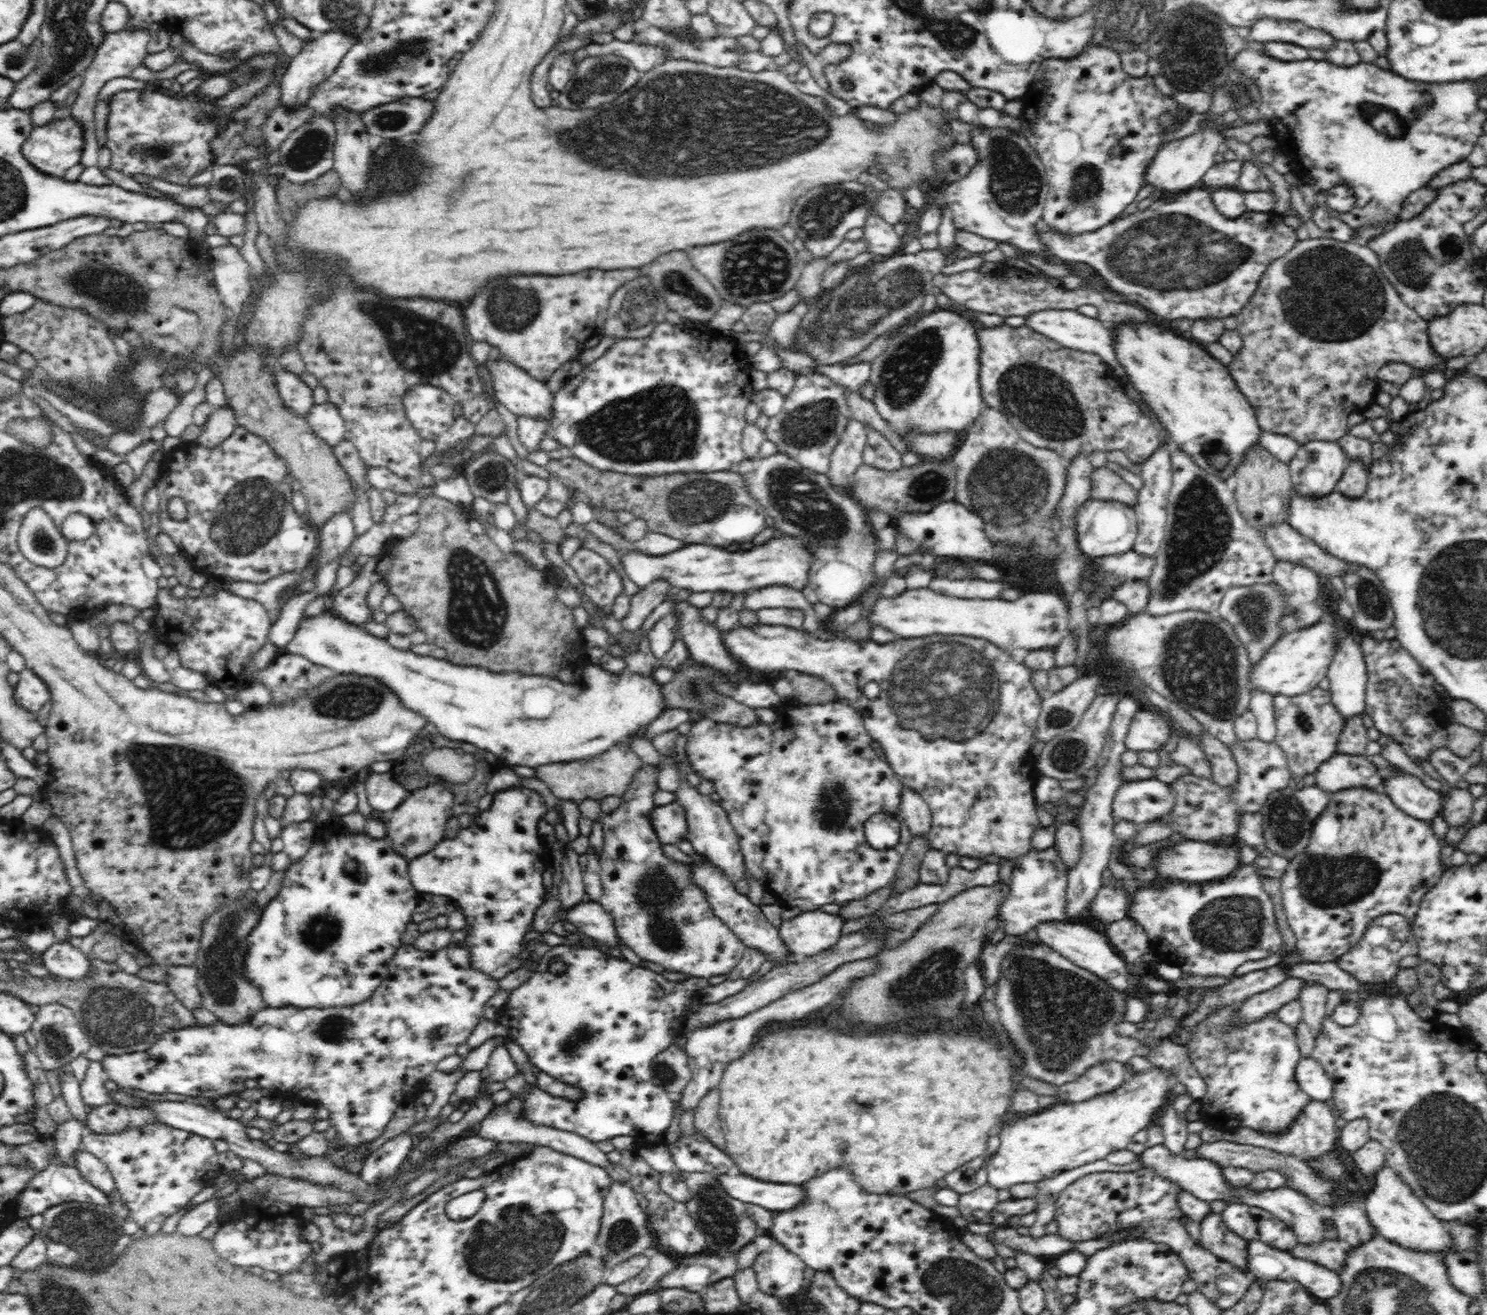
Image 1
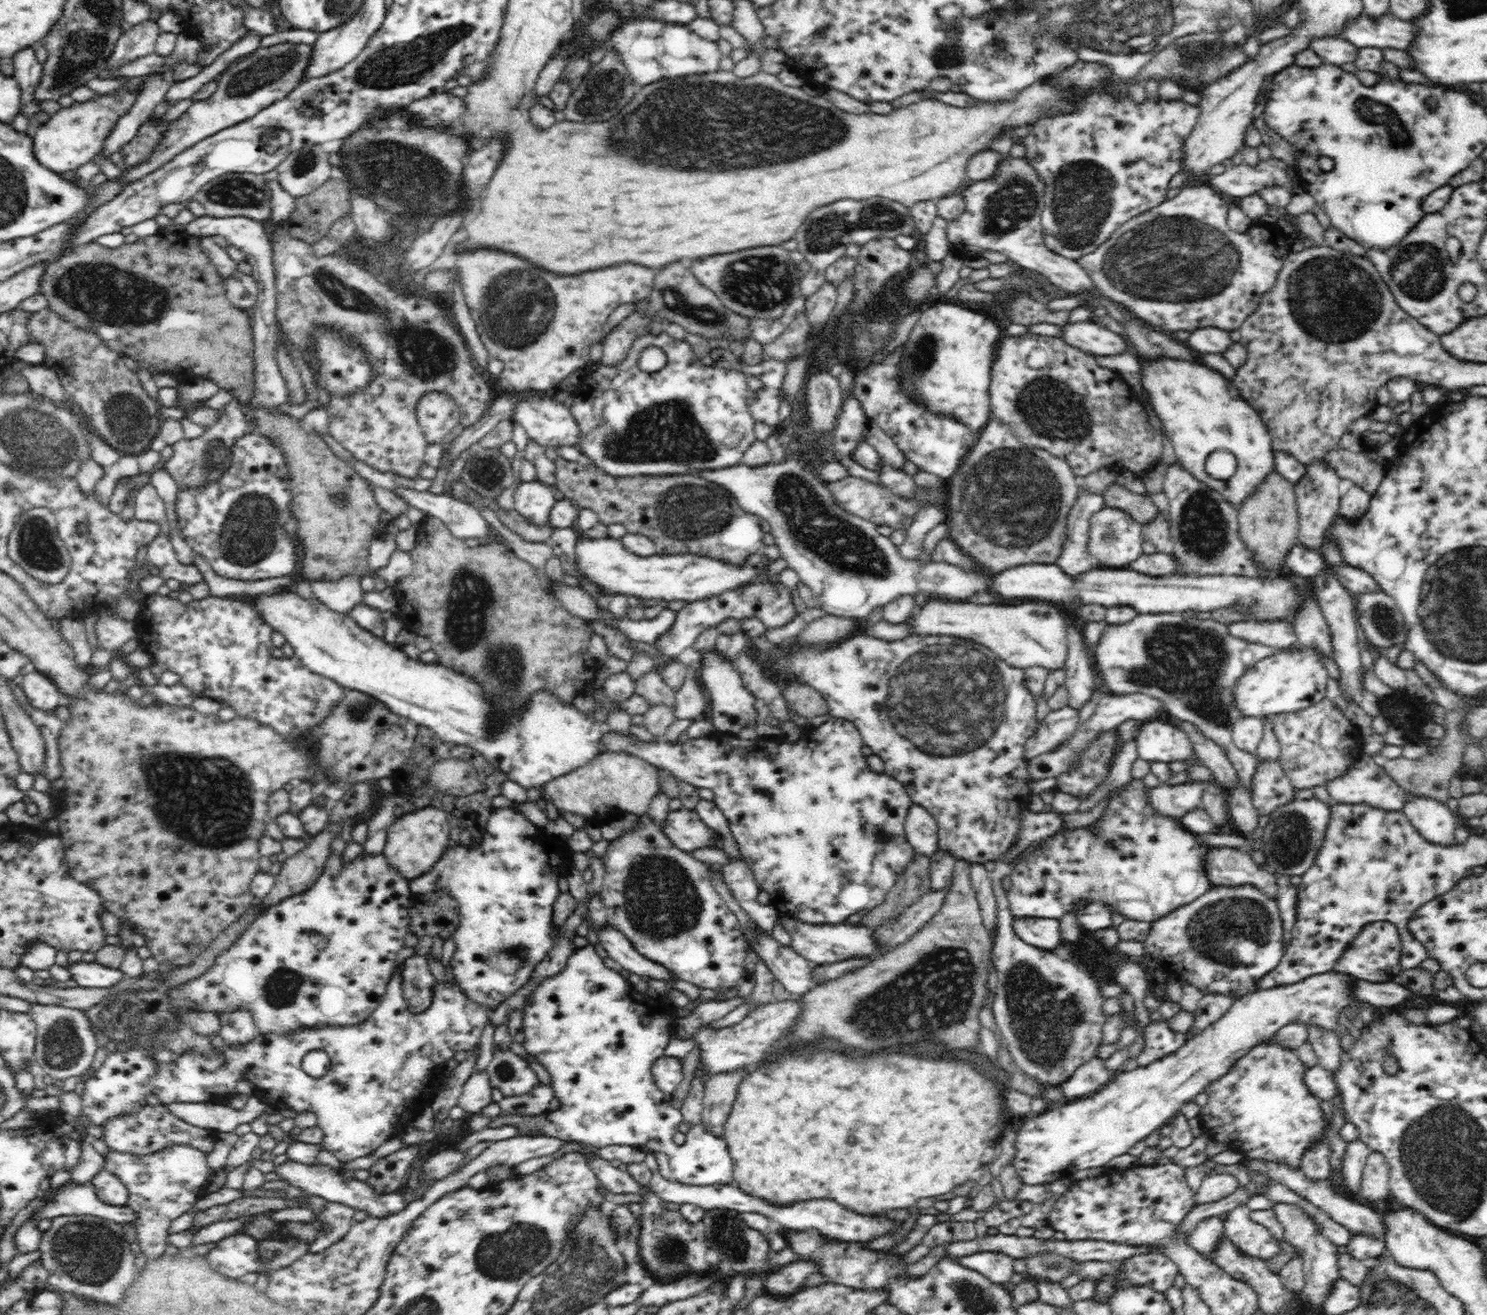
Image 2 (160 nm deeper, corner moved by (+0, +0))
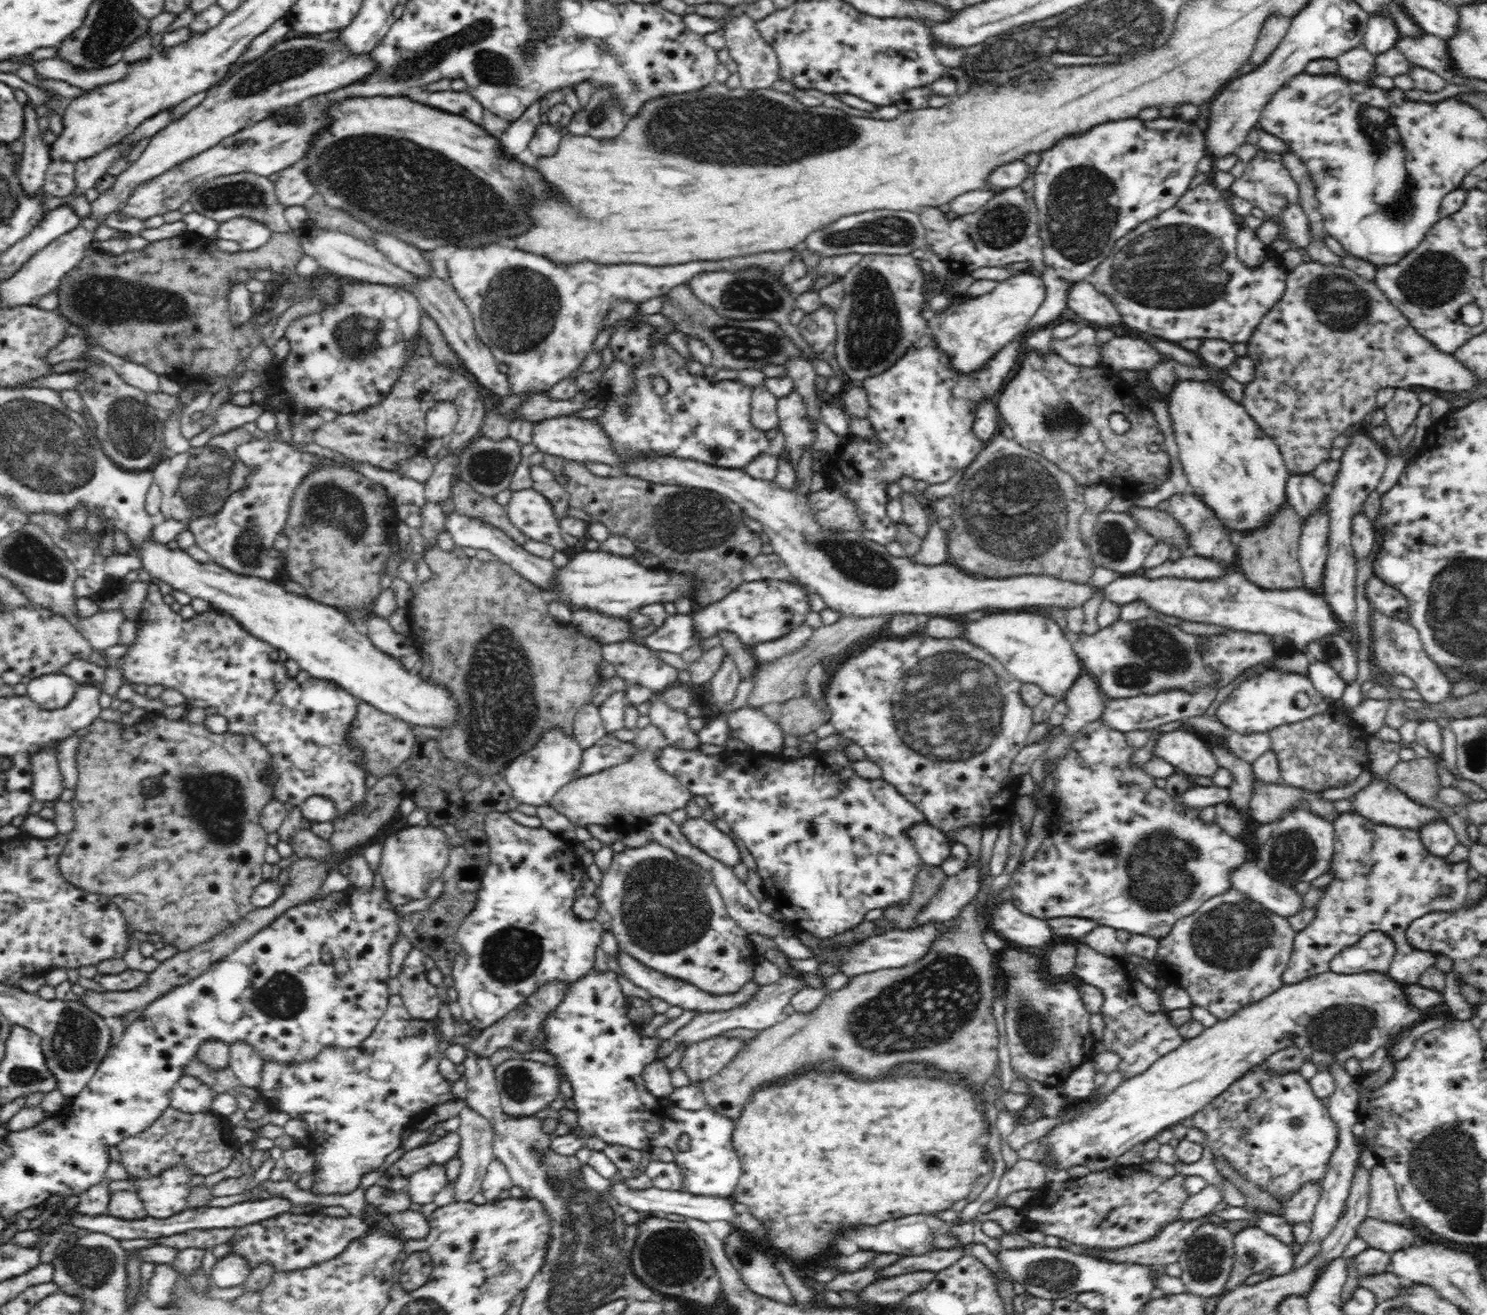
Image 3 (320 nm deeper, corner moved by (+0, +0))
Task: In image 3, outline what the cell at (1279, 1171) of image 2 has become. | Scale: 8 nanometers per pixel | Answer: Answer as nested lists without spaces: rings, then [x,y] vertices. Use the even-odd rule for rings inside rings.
[[[1369,1216],[1360,1222],[1356,1234],[1363,1238],[1370,1247],[1388,1253],[1398,1252],[1398,1250],[1414,1246],[1418,1242],[1417,1234],[1411,1229],[1395,1222],[1384,1222]]]

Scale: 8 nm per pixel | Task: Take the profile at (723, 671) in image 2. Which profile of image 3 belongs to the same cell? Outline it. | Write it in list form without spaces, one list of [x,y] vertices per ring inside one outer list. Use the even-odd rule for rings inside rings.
[[[761,708],[730,711],[727,721],[732,738],[740,739],[749,749],[768,756],[784,754],[784,733]]]

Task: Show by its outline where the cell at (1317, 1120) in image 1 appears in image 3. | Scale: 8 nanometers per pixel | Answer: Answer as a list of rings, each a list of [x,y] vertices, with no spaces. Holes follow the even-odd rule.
[[[1320,1182],[1302,1184],[1302,1188],[1296,1192],[1296,1196],[1292,1196],[1290,1200],[1282,1204],[1282,1222],[1288,1225],[1311,1222],[1322,1189]]]

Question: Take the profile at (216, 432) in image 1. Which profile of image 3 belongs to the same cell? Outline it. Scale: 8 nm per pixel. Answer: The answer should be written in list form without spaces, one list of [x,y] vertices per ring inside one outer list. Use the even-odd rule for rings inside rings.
[[[241,427],[226,435],[210,439],[205,446],[190,447],[183,454],[159,460],[152,468],[154,483],[160,487],[162,493],[162,506],[160,506],[161,512],[158,519],[170,520],[171,518],[188,523],[202,514],[214,514],[222,508],[222,504],[231,494],[228,490],[233,465],[230,456],[234,455],[232,443],[236,438],[240,438],[240,442],[253,440],[244,427]]]

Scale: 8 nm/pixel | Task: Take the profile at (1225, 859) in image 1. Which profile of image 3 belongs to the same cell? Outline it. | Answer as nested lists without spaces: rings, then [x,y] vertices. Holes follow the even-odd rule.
[[[1249,858],[1242,866],[1234,868],[1231,887],[1286,919],[1303,908],[1303,896],[1294,887],[1286,887],[1262,871],[1255,859]]]

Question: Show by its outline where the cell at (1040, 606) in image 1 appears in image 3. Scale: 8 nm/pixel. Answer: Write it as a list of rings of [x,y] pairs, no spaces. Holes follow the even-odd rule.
[[[1001,610],[984,615],[982,620],[964,620],[960,624],[964,626],[962,636],[998,659],[1020,684],[1036,684],[1045,695],[1053,696],[1057,701],[1064,699],[1064,694],[1074,687],[1073,683],[1083,672],[1083,664],[1073,645],[1044,612]]]

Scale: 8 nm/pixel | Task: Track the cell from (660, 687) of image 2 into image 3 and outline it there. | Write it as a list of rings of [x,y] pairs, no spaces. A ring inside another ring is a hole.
[[[656,695],[655,700],[650,701],[650,710],[648,710],[648,716],[652,724],[655,724],[666,737],[668,744],[674,748],[681,748],[682,750],[694,750],[694,748],[699,748],[701,745],[698,735],[689,727],[689,716],[684,712],[679,710],[674,710],[670,708],[660,697]]]

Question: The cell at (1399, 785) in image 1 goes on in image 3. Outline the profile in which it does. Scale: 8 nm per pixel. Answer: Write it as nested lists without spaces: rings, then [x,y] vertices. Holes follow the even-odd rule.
[[[1432,820],[1418,830],[1424,846],[1434,855],[1445,858],[1459,843],[1455,830],[1445,820]]]

